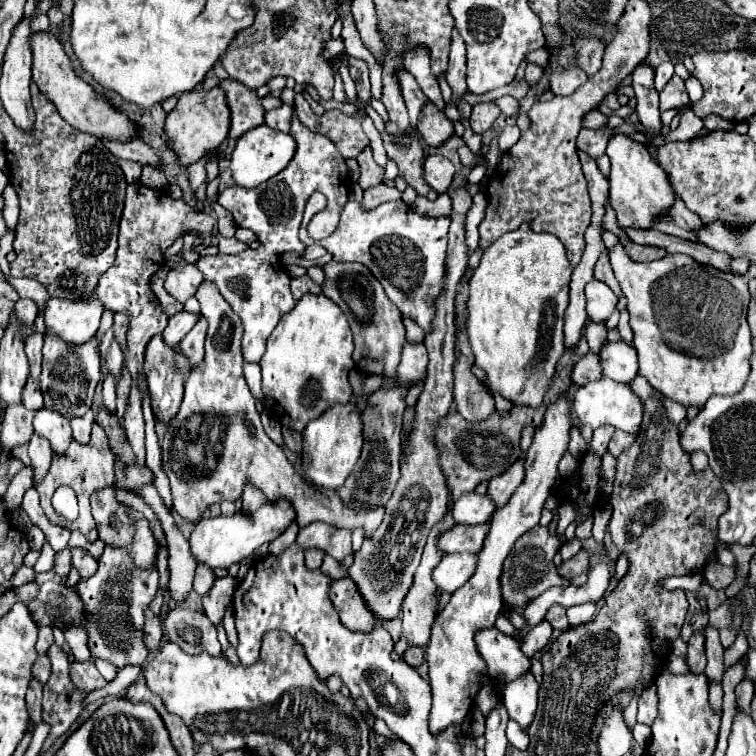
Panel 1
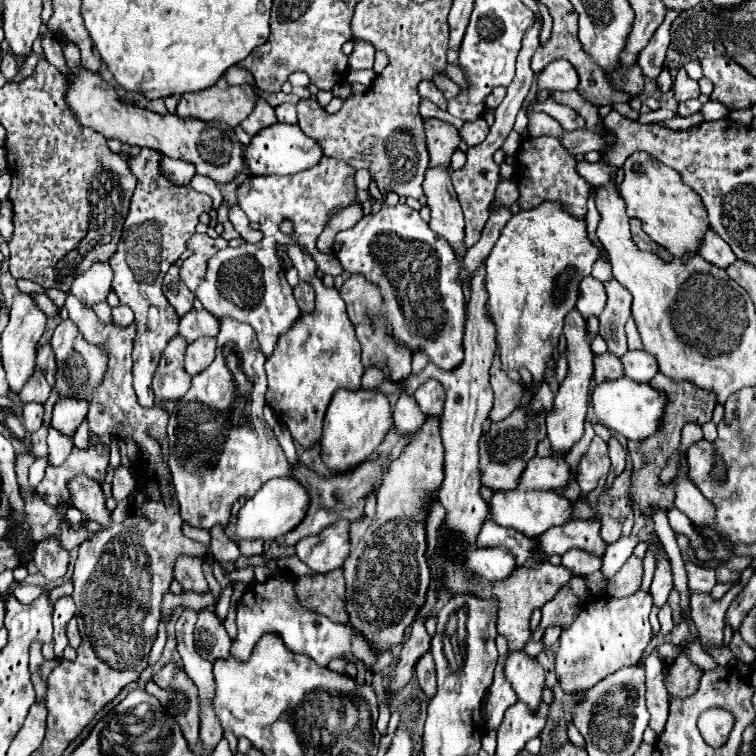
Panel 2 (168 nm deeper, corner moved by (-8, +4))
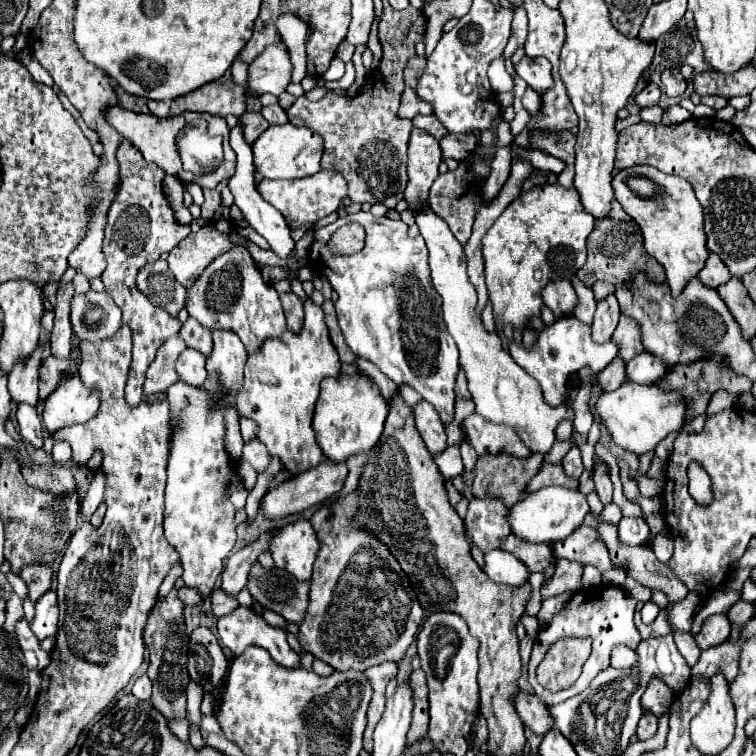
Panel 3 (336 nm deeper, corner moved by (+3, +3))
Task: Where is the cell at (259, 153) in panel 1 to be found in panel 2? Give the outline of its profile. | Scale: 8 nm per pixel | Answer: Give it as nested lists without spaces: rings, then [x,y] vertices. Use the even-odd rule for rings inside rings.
[[[274,123],[256,133],[244,151],[244,159],[252,175],[292,175],[300,169],[316,165],[320,157],[322,157],[320,145],[312,137],[308,137],[298,125],[286,123]]]

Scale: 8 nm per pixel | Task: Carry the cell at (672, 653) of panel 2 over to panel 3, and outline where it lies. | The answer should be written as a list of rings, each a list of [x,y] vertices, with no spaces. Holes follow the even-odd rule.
[[[615,646],[615,650],[611,652],[611,666],[617,670],[631,668],[631,666],[635,666],[635,662],[637,662],[637,656],[627,646]]]

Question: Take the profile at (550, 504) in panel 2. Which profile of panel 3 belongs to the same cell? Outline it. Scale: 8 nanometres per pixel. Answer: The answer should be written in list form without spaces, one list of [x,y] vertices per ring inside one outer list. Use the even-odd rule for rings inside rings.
[[[549,486],[549,488],[527,494],[519,504],[515,504],[509,510],[507,520],[517,538],[525,542],[533,542],[533,544],[543,544],[543,542],[553,544],[553,542],[559,542],[561,538],[567,538],[577,528],[581,528],[587,512],[589,512],[589,504],[585,494],[581,494],[579,490]]]

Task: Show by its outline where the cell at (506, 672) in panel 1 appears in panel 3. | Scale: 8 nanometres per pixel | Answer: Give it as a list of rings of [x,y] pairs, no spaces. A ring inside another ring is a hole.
[[[519,692],[515,700],[517,700],[515,702],[517,704],[517,714],[529,730],[543,736],[553,728],[555,722],[553,722],[553,716],[549,714],[549,708],[535,694]]]

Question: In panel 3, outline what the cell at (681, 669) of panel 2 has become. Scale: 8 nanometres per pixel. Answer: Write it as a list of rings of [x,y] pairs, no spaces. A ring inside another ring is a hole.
[[[659,678],[651,680],[641,698],[643,710],[651,710],[651,714],[655,716],[661,716],[671,706],[671,702],[673,702],[673,690],[665,682],[659,682]]]

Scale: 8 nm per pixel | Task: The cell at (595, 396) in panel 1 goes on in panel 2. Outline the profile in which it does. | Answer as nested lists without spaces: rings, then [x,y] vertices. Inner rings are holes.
[[[628,377],[598,383],[592,391],[592,407],[594,407],[598,421],[604,423],[608,429],[612,429],[632,441],[640,441],[658,429],[658,421],[662,419],[664,403],[666,403],[666,397],[660,391],[652,389],[648,383],[636,383]]]

